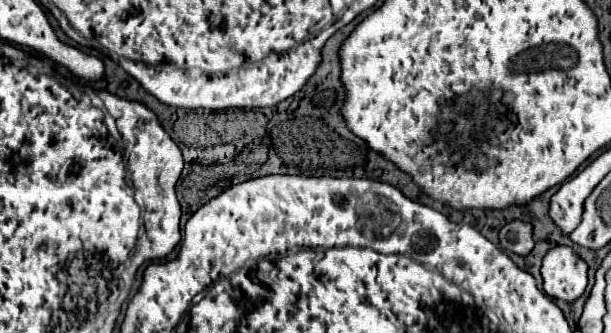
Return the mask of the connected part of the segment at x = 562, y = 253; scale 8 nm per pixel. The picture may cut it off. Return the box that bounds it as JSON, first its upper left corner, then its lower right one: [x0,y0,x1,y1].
[541,245,589,301]

